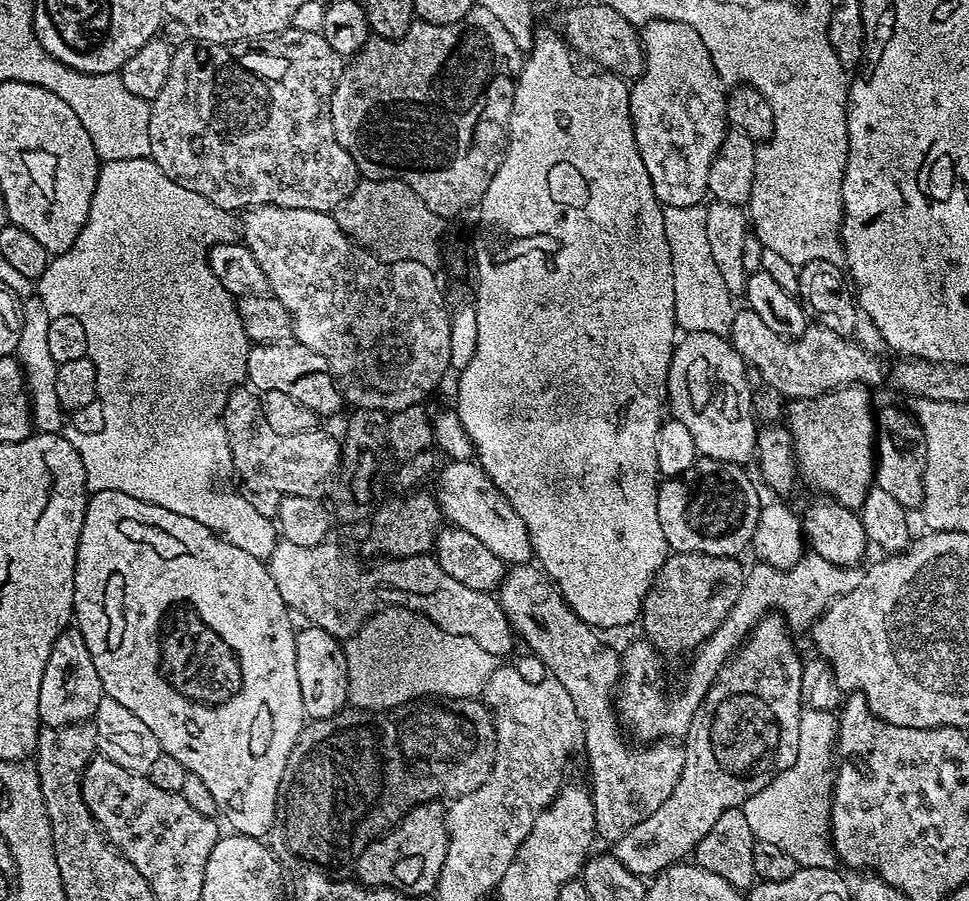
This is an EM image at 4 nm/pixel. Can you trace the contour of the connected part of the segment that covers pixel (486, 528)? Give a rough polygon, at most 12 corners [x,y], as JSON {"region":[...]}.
{"region":[[449,459],[434,495],[449,525],[505,565],[533,559],[526,522],[479,463]]}

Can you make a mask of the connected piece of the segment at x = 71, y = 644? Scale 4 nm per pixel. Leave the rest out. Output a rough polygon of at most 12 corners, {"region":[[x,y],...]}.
{"region":[[58,634],[42,690],[46,728],[91,721],[104,687],[86,638]]}

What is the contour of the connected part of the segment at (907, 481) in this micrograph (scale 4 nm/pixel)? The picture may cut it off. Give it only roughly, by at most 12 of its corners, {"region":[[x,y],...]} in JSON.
{"region":[[900,408],[878,412],[875,487],[924,503],[926,434]]}

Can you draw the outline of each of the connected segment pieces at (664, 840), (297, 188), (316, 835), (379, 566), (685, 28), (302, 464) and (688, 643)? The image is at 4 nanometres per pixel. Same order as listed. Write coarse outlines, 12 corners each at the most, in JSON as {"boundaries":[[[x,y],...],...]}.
{"boundaries":[[[756,623],[686,737],[670,798],[614,841],[628,872],[687,861],[798,758],[800,658]],[[289,26],[172,53],[148,156],[228,212],[335,213],[345,57]],[[459,705],[305,723],[280,783],[298,859],[355,865],[478,790],[496,722]],[[281,539],[266,561],[289,609],[344,642],[377,612],[419,612],[503,658],[512,624],[435,555],[359,568]],[[686,22],[643,25],[631,85],[661,205],[709,195],[726,85]],[[248,386],[226,398],[239,492],[275,517],[340,463],[328,432],[274,434]],[[672,552],[644,595],[643,635],[688,654],[726,622],[746,568]]]}

